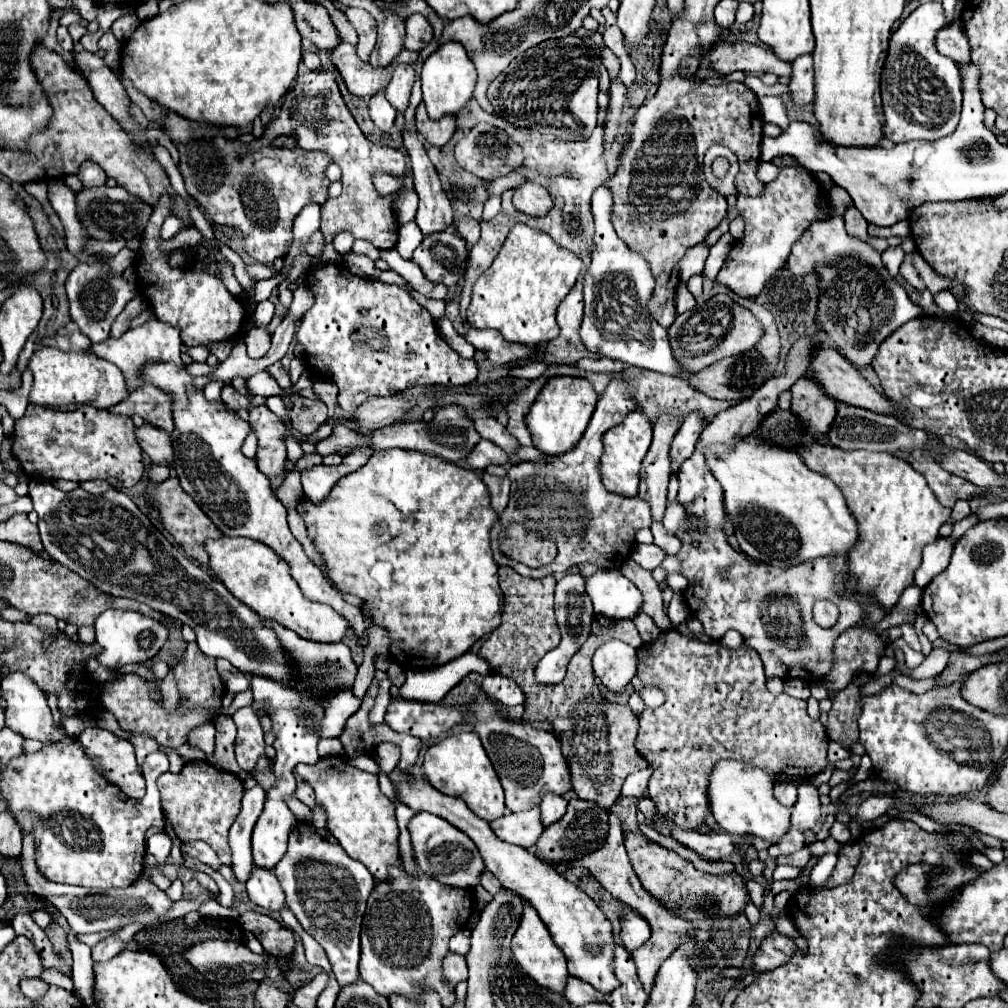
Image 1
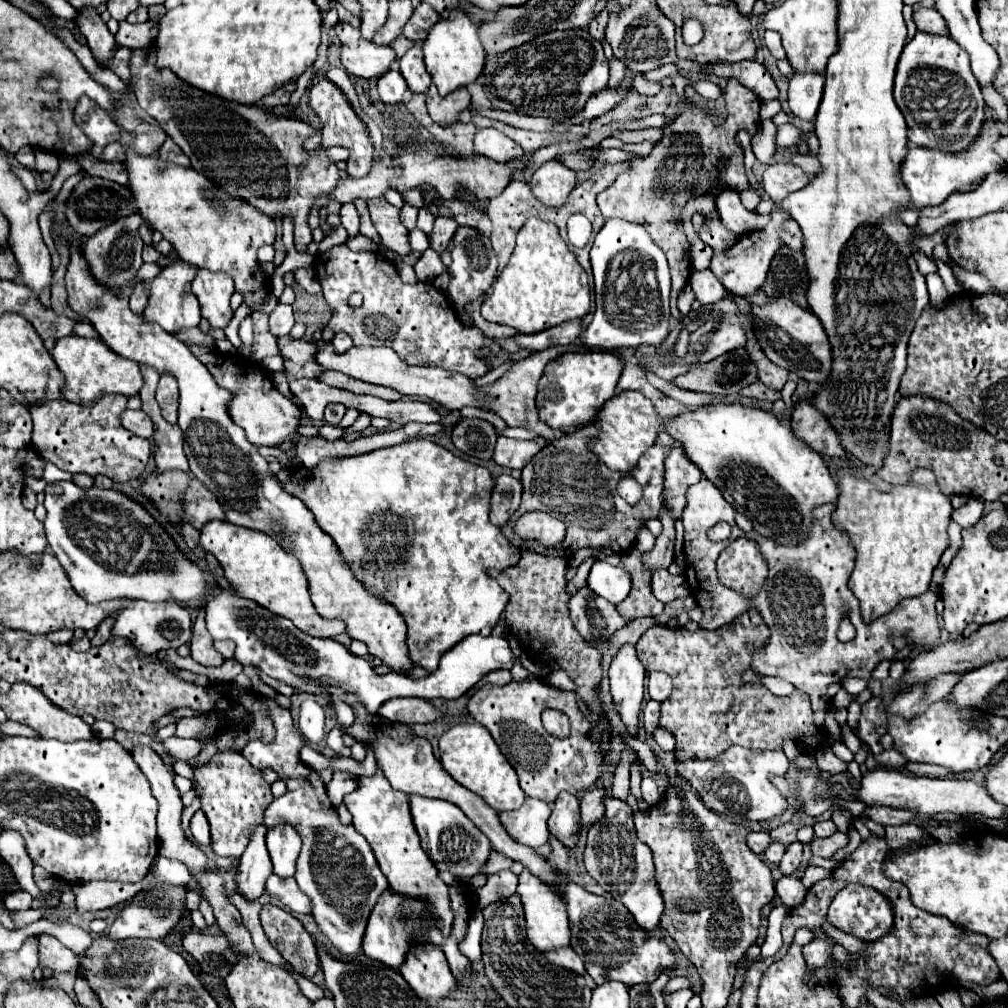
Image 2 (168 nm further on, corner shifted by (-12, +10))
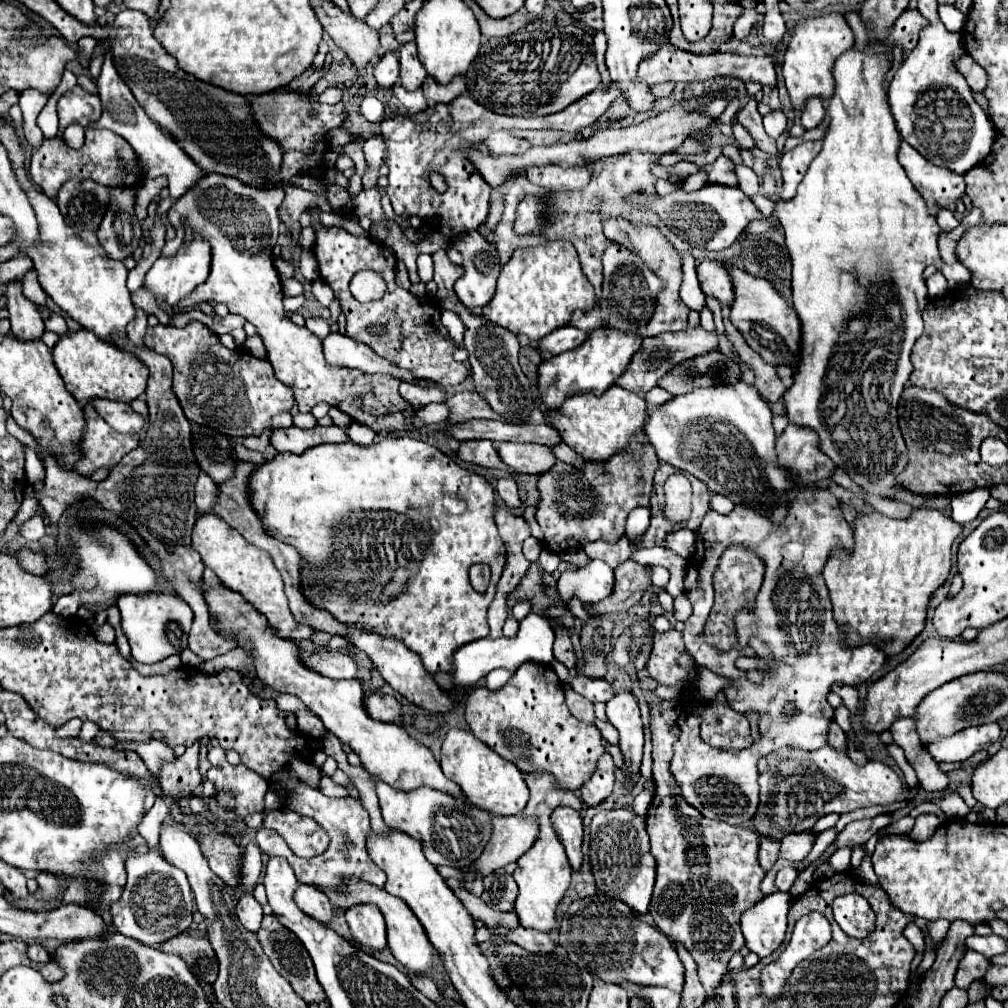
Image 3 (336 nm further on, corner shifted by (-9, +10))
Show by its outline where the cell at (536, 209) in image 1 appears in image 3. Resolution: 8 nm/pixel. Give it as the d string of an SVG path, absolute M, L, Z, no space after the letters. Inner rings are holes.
M545 165L545 167L529 167L527 177L531 183L545 187L549 191L561 191L561 189L579 191L589 183L591 171L587 167L563 169L557 165Z

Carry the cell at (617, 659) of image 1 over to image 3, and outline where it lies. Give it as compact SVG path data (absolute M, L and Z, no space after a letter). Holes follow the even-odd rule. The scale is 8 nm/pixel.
M629 691L617 693L607 703L607 719L619 731L619 749L623 755L621 769L627 777L627 789L631 791L639 779L643 757L643 723L635 697Z

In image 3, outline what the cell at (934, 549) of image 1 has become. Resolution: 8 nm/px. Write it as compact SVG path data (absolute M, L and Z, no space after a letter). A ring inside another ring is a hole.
M973 489L951 499L951 519L959 525L973 521L989 499L989 489Z

